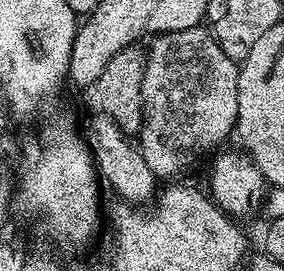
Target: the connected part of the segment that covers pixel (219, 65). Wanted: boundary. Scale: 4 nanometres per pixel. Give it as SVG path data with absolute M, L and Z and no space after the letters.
M204 25L181 31L166 31L155 36L151 42L152 48L146 51L140 86L142 122L138 132L138 146L146 165L150 165L157 180L168 181L164 179L182 174L203 155L211 156L217 149L223 148L227 144L224 142L228 134L231 136L235 132L240 69L238 63L222 51L212 32Z

